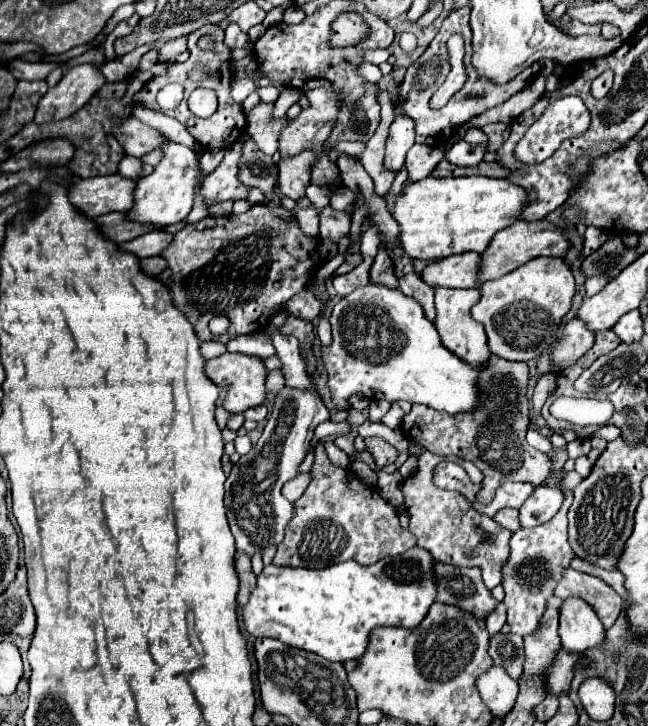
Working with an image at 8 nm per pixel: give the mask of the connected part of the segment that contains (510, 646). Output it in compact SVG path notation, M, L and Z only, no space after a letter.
M495 635L489 643L489 655L495 665L505 667L507 675L513 679L519 679L523 673L525 663L525 651L523 651L523 639L521 635Z

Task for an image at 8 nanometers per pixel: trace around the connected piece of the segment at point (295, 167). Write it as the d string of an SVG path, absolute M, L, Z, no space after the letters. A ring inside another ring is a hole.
M276 151L272 157L277 169L279 163L279 174L277 172L275 193L280 197L287 195L291 199L303 197L305 195L305 187L309 185L309 169L311 169L311 163L317 157L317 153L303 151L299 155L295 155L295 157L281 157L281 161L279 161L280 153Z

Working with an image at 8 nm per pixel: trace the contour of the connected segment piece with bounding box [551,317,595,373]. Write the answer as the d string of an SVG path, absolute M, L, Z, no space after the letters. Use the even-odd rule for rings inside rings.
M579 317L571 319L565 325L563 337L561 341L555 345L551 359L555 365L555 373L561 371L561 367L569 367L571 363L575 363L575 359L579 359L595 341L595 333L587 327L587 323L583 323Z

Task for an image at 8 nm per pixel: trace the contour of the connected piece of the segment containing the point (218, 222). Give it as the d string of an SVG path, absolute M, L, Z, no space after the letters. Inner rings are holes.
M257 203L243 215L207 217L187 225L183 231L175 233L175 243L163 257L169 267L159 279L171 289L175 307L191 319L201 339L219 339L223 343L235 335L265 331L273 309L287 305L295 293L303 291L307 279L325 263L319 255L319 239L301 231L295 213L291 219L281 219L271 213L267 203ZM277 279L281 287L273 289ZM219 313L231 319L231 327L227 335L213 337L207 323Z

